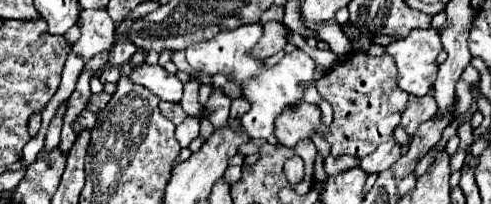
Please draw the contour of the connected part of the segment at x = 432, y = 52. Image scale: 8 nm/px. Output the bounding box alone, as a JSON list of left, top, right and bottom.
[385,29,442,97]

